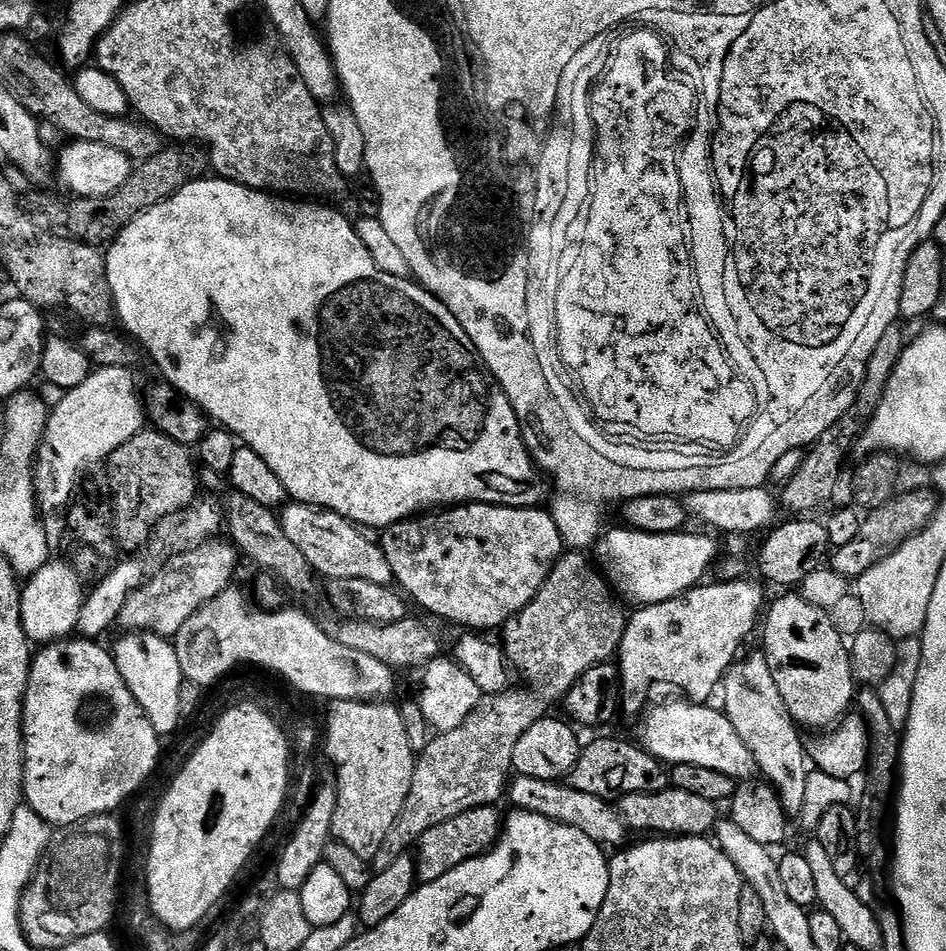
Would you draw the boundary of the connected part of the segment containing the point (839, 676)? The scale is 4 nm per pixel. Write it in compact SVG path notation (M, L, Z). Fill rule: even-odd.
M793 594L773 604L771 601L762 620L762 651L768 659L770 674L782 694L782 702L786 702L789 714L797 725L805 729L828 730L839 724L851 709L848 707L851 704L853 707L858 692L849 645L840 637L835 622L828 616L831 616L829 609L814 606L805 596Z

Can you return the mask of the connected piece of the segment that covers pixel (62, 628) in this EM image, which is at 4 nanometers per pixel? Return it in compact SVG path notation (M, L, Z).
M64 558L49 559L48 564L42 566L42 570L30 577L20 594L22 630L29 642L36 646L47 646L69 639L75 633L78 614L82 614L86 595L83 583L85 584L85 581L77 568Z

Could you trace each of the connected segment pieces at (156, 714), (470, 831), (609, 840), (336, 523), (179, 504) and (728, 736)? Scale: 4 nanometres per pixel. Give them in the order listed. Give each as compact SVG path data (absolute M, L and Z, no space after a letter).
M130 632L121 637L114 647L118 670L126 686L130 686L130 694L134 694L138 706L142 706L146 718L150 718L150 726L154 726L157 736L167 738L182 723L180 687L186 683L175 643L152 632Z
M496 806L487 808L475 808L458 814L458 818L449 818L447 822L426 830L422 838L414 845L414 859L416 862L416 879L420 884L429 884L442 874L450 874L462 862L473 860L475 856L482 856L495 846L500 839L502 831L502 812Z
M516 776L509 783L506 796L507 799L512 799L513 809L530 814L542 814L542 818L550 818L559 824L574 826L574 830L582 830L586 838L609 849L612 847L612 850L623 849L626 844L624 839L630 836L628 825L624 823L619 811L611 803L594 794L582 794L582 790L574 790L567 782Z
M299 502L289 503L278 517L282 530L286 532L286 538L290 538L294 546L298 546L302 558L306 558L312 571L321 577L329 576L329 581L332 582L365 580L375 584L393 583L390 562L386 562L386 556L379 543L375 539L367 540L363 536L365 533L351 520L333 512L326 512L322 508L314 508L311 504Z
M145 430L134 434L130 442L122 442L122 446L108 456L108 488L112 491L110 523L117 545L125 553L139 553L136 551L148 539L153 539L157 526L179 517L197 503L198 468L193 453L191 456L188 452L191 451L174 442L174 438L166 438L166 434L155 430Z
M680 702L684 704L660 704L649 707L639 717L640 737L638 743L645 748L651 756L663 762L665 765L689 764L690 766L707 766L710 770L718 770L718 774L726 774L731 780L737 782L748 782L757 775L758 769L746 742L738 738L738 730L730 726L728 717L724 715L719 707L712 708L708 704L693 704L691 702Z

